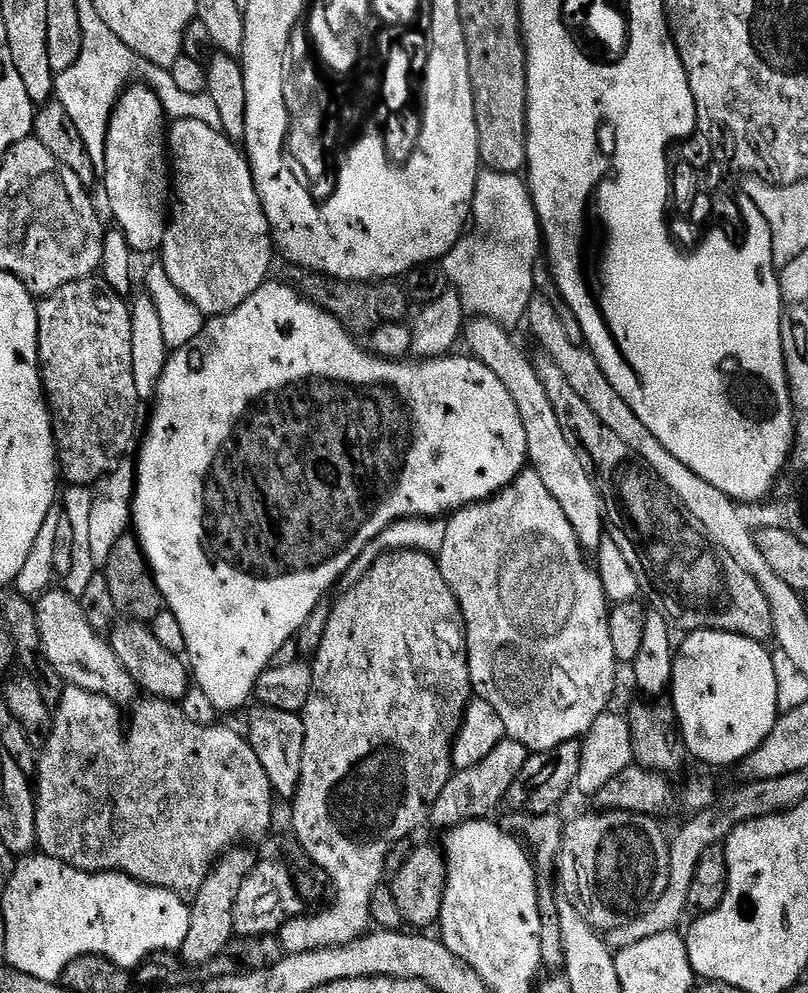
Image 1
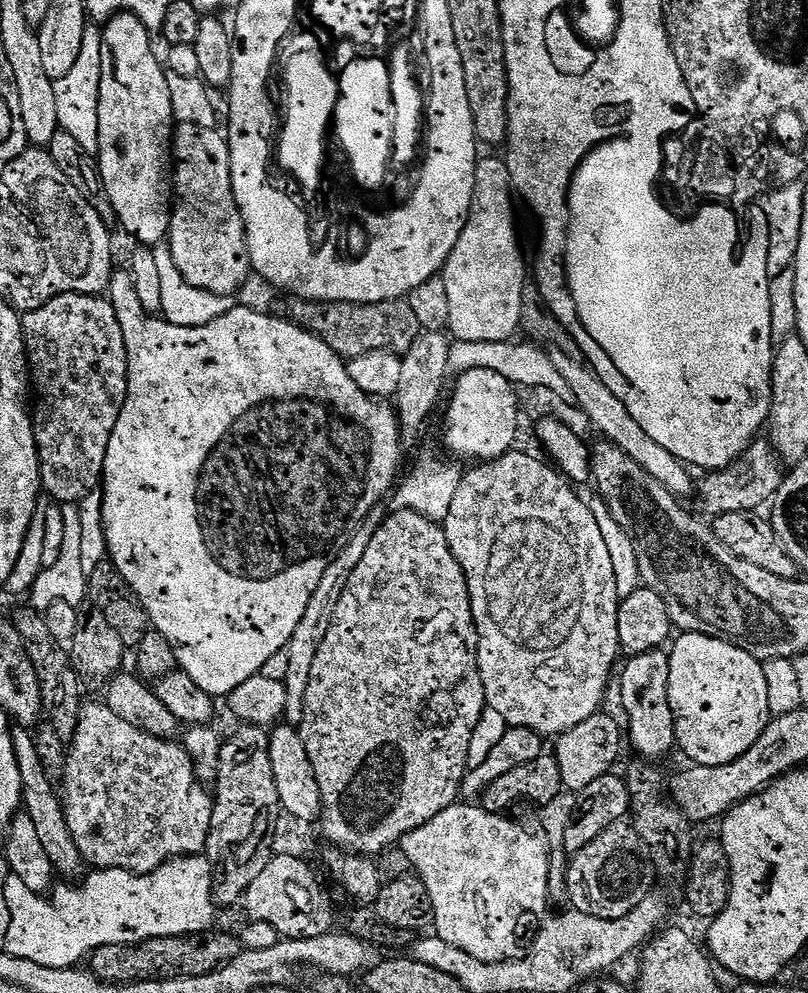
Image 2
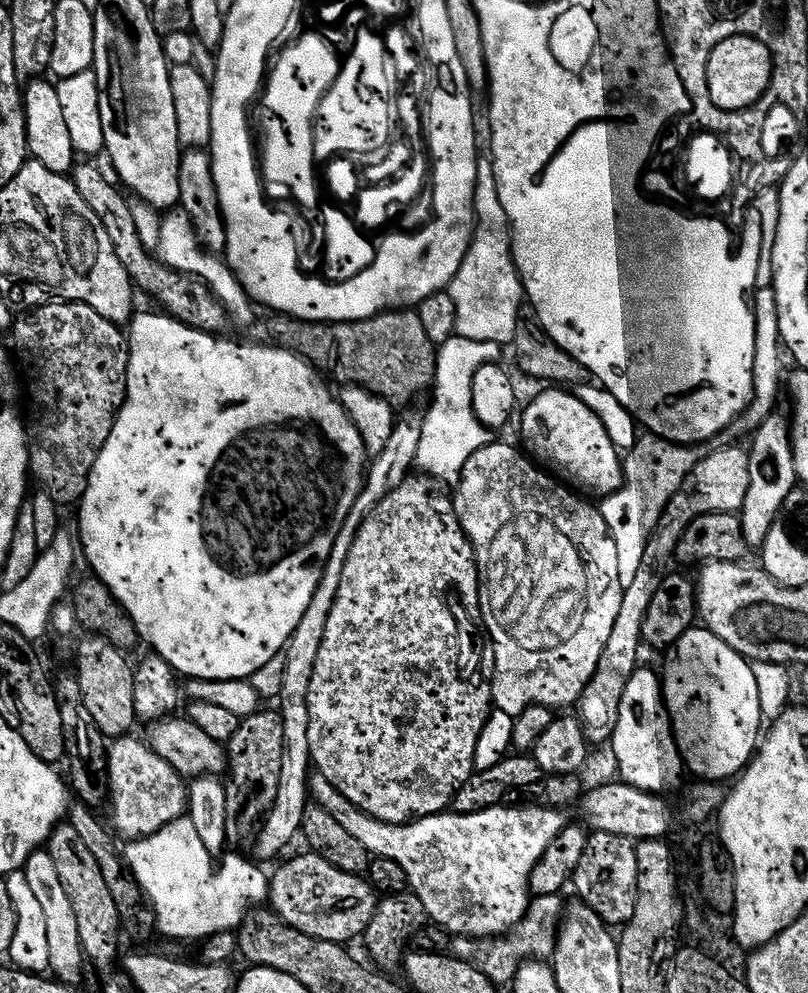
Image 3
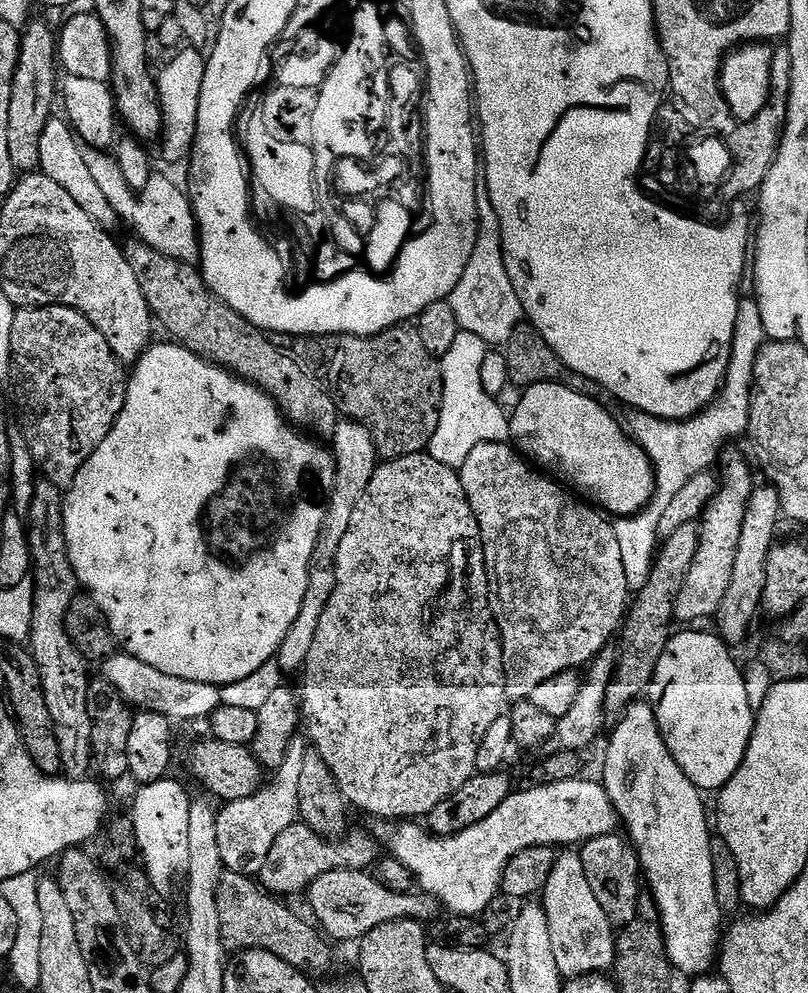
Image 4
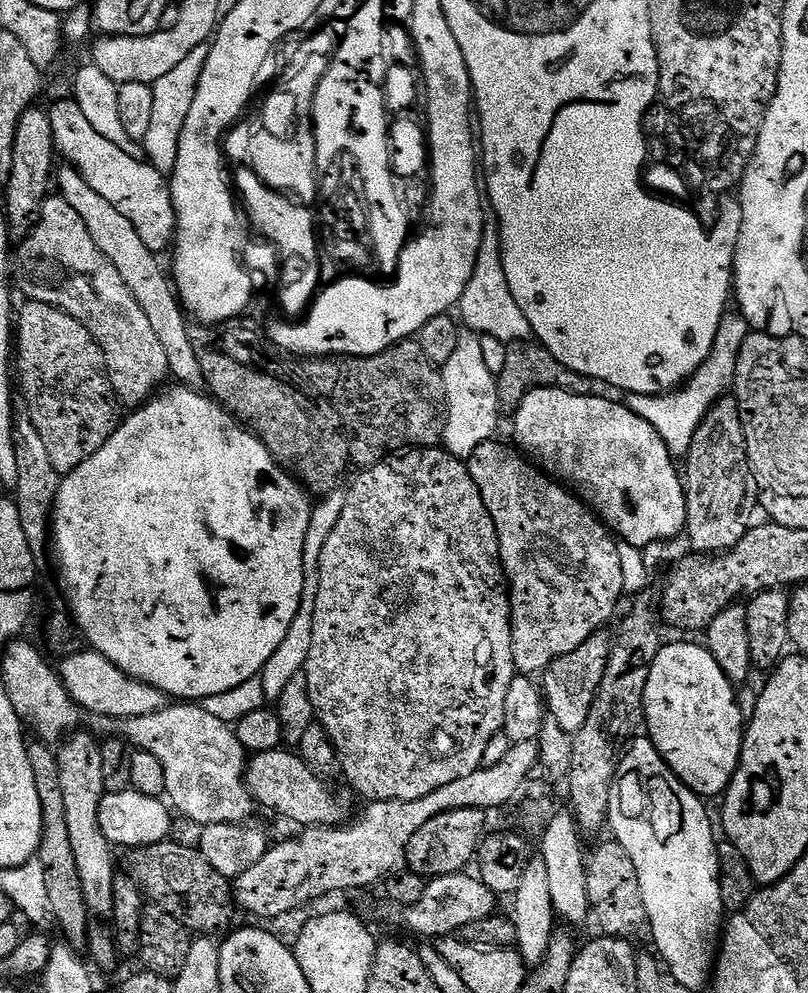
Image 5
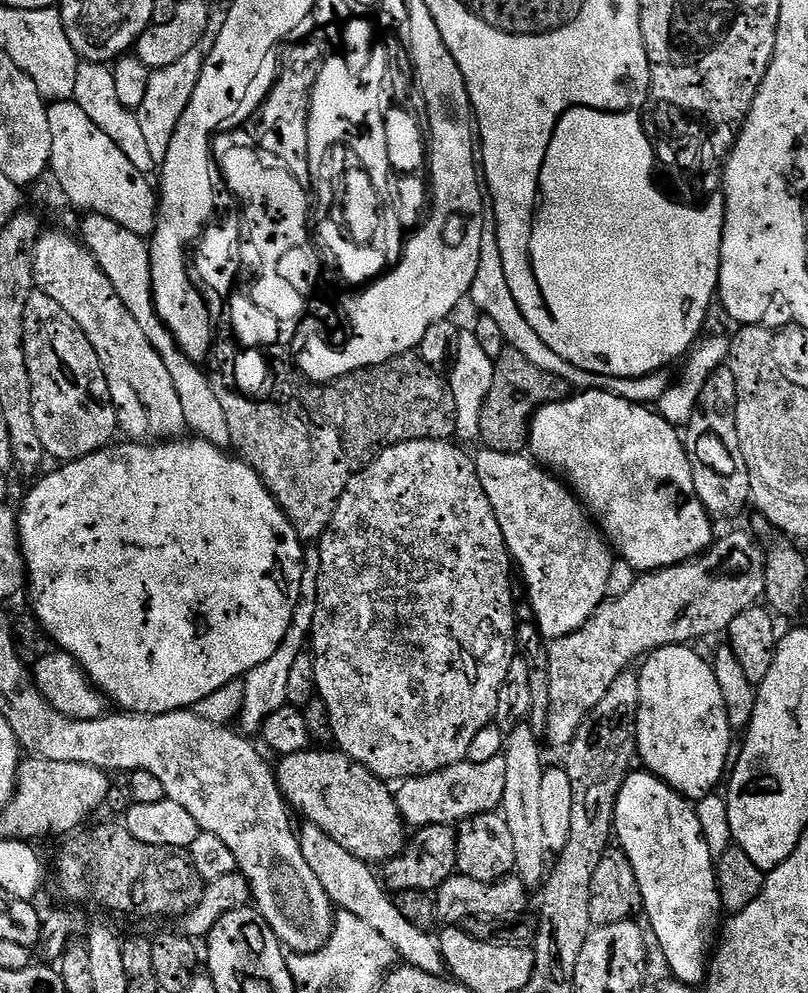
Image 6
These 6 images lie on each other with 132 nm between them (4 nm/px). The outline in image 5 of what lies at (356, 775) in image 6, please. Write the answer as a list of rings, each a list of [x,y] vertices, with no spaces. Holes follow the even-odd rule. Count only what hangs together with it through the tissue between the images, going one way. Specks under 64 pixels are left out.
[[[295,751],[255,753],[244,769],[244,784],[261,809],[273,808],[282,819],[293,820],[299,826],[335,828],[349,819],[347,798],[335,792],[325,777],[310,771]]]

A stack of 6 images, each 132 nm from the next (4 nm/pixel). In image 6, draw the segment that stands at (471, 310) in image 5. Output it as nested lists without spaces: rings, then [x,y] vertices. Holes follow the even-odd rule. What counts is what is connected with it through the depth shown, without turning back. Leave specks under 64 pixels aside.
[[[491,206],[484,209],[484,221],[482,222],[482,250],[478,262],[478,274],[474,274],[470,304],[477,309],[479,315],[494,318],[494,322],[502,330],[502,338],[507,347],[518,350],[526,362],[538,366],[538,370],[546,370],[550,374],[558,374],[564,381],[576,390],[599,390],[609,392],[618,398],[626,398],[635,404],[645,406],[655,405],[666,394],[670,383],[667,371],[652,372],[649,376],[631,376],[630,378],[618,378],[617,376],[599,376],[593,372],[583,372],[574,367],[570,362],[558,358],[538,333],[532,329],[530,322],[518,310],[518,302],[514,302],[514,294],[510,294],[510,282],[506,282],[506,269],[502,266],[502,250],[498,250],[498,230],[496,229],[496,215]]]

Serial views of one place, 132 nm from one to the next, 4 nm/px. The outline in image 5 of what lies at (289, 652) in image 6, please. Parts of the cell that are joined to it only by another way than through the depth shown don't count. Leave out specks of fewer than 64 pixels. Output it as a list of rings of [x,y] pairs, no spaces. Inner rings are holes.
[[[333,490],[313,503],[310,514],[310,530],[306,530],[306,546],[302,554],[304,585],[302,586],[298,614],[294,614],[294,622],[290,622],[290,630],[286,630],[286,638],[282,638],[282,646],[278,646],[278,650],[274,650],[274,654],[270,654],[266,666],[258,677],[262,684],[265,701],[274,702],[277,700],[282,694],[282,690],[286,690],[290,678],[294,678],[294,674],[302,672],[304,664],[310,658],[310,646],[314,642],[314,602],[318,598],[318,574],[320,573],[322,546],[326,546],[326,538],[330,538],[334,526],[338,526],[338,518],[342,518],[344,497],[343,491]]]

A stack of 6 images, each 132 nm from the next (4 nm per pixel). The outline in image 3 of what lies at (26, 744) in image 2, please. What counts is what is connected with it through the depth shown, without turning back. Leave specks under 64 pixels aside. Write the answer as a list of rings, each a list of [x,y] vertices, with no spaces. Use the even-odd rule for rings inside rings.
[[[62,822],[52,831],[46,845],[54,866],[58,869],[58,879],[66,894],[70,894],[70,903],[74,906],[74,915],[78,917],[78,938],[82,938],[82,950],[89,961],[100,968],[112,968],[116,964],[115,956],[120,952],[120,940],[116,935],[122,932],[122,921],[114,894],[106,887],[106,878],[102,878],[102,869],[98,867],[98,858],[84,845],[78,830],[67,822]]]

